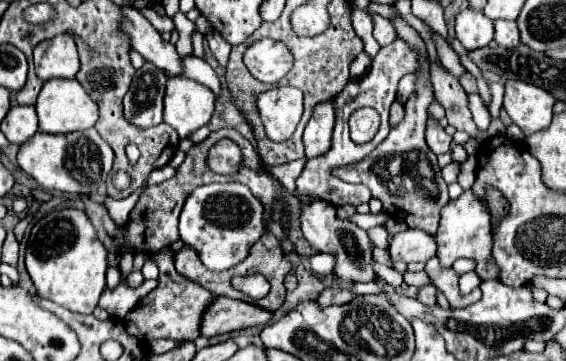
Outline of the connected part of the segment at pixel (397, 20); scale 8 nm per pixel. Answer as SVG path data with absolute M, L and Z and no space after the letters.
M394 16L390 22L396 28L398 38L406 38L406 42L410 42L410 46L414 46L414 50L422 54L422 62L426 62L426 70L414 72L418 78L418 86L404 104L402 122L392 126L386 140L382 140L382 144L374 148L370 156L366 156L362 162L338 168L336 176L346 182L358 182L358 184L368 186L372 196L382 200L384 204L382 210L386 214L402 216L410 228L420 228L434 236L438 228L438 220L440 220L440 210L450 202L450 196L448 196L448 184L442 178L438 160L424 140L424 128L426 128L426 118L428 118L426 110L434 102L434 88L430 82L430 60L428 60L424 40L402 16Z

